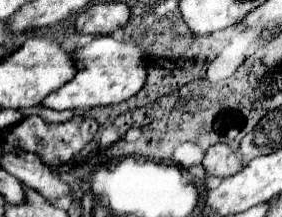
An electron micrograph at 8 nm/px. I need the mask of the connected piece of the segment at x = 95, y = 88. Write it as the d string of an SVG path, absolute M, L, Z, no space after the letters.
M109 35L95 37L89 45L75 49L73 59L79 69L77 75L61 89L51 93L51 97L45 97L41 105L51 107L55 111L65 111L65 109L87 111L99 105L113 105L133 97L145 85L145 79L147 79L145 51L135 39L117 41Z

